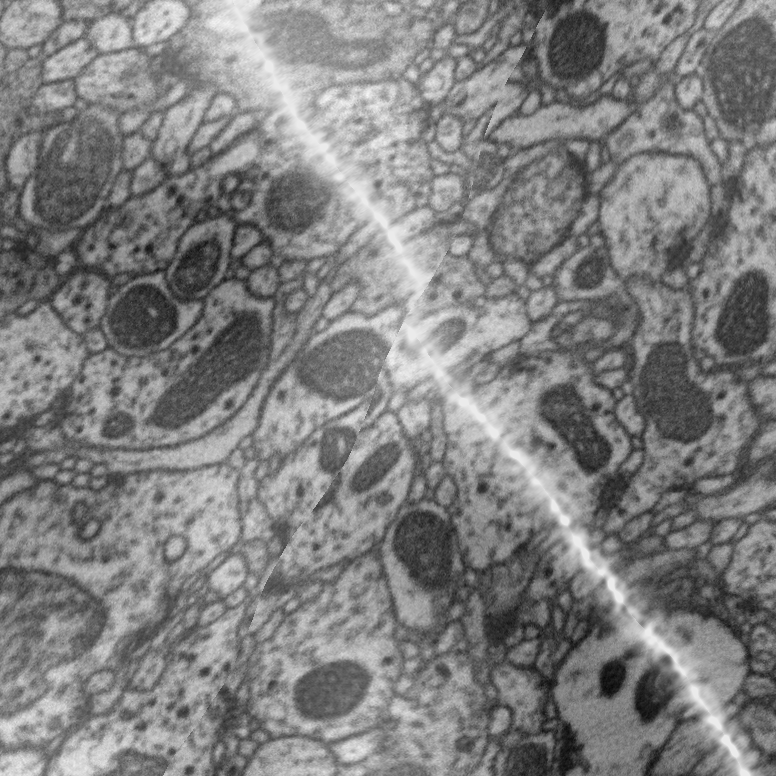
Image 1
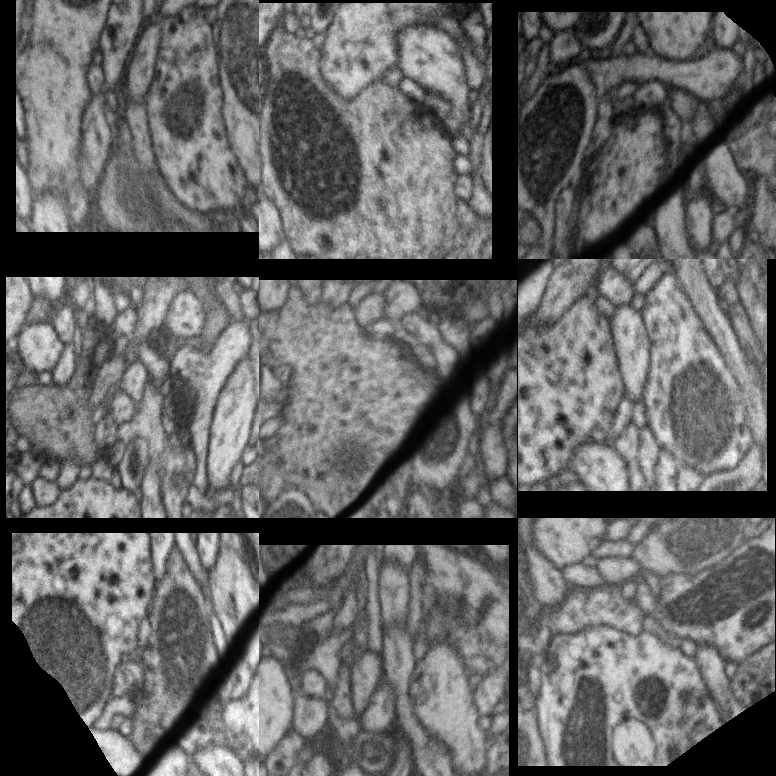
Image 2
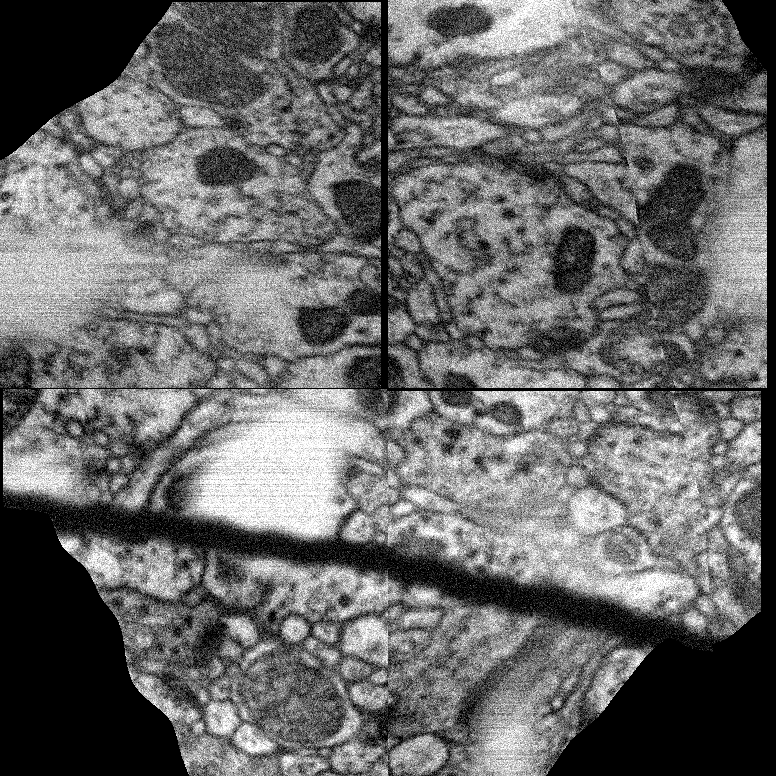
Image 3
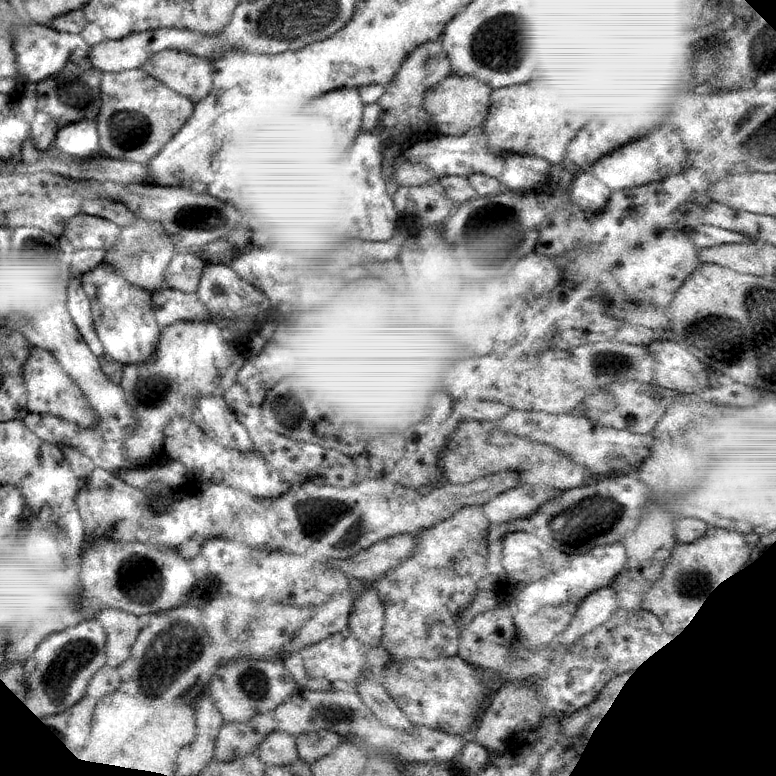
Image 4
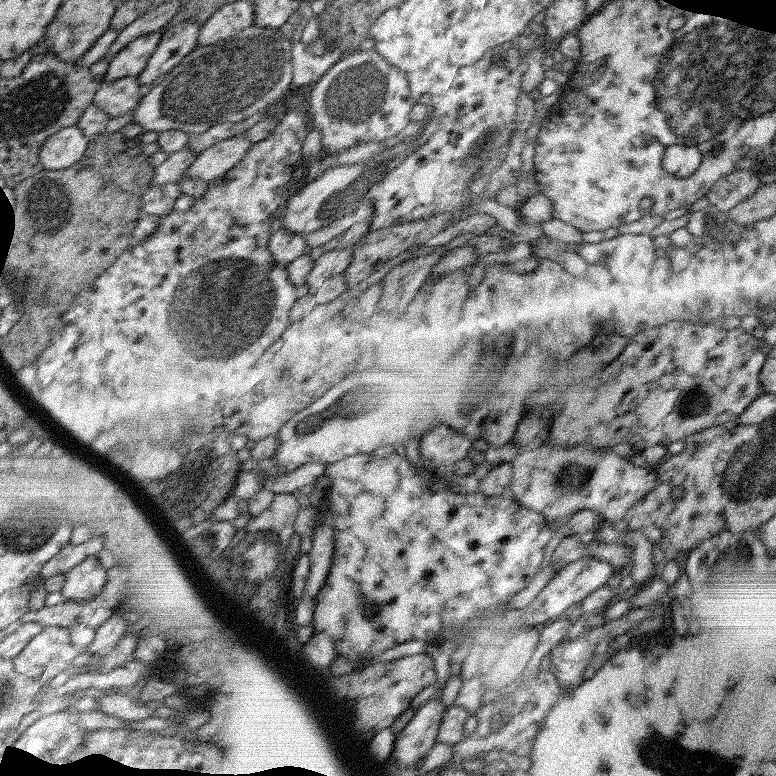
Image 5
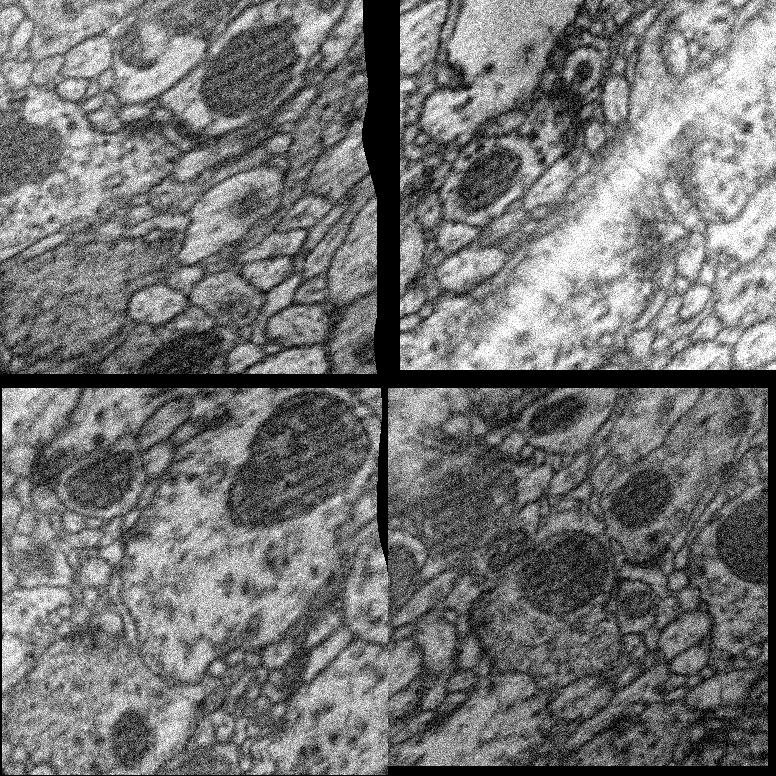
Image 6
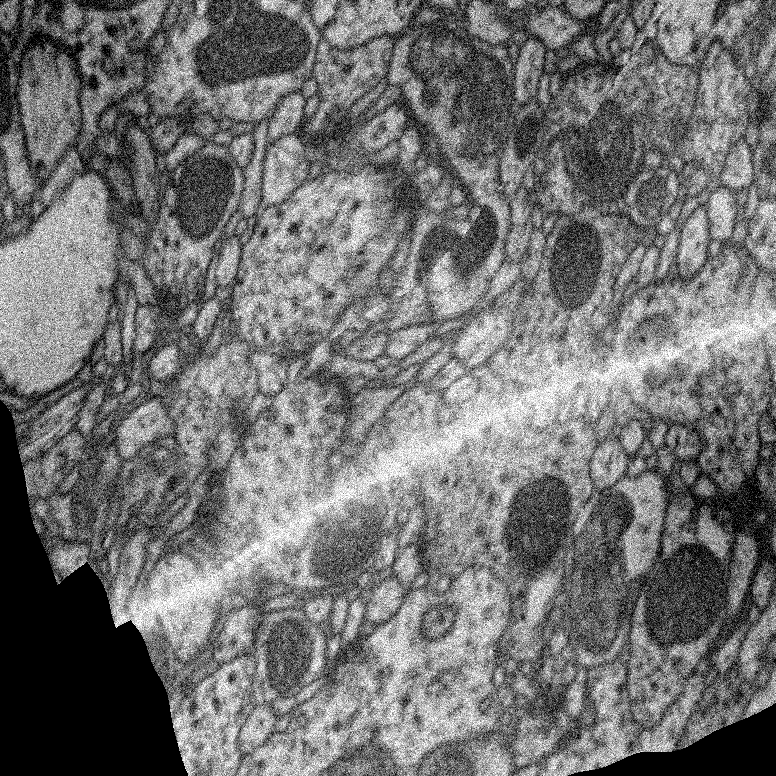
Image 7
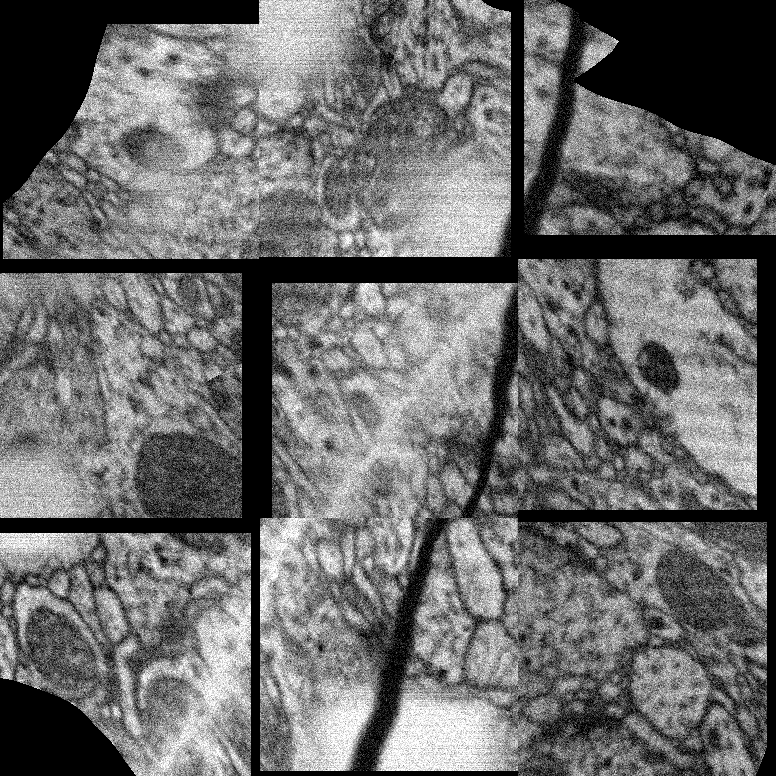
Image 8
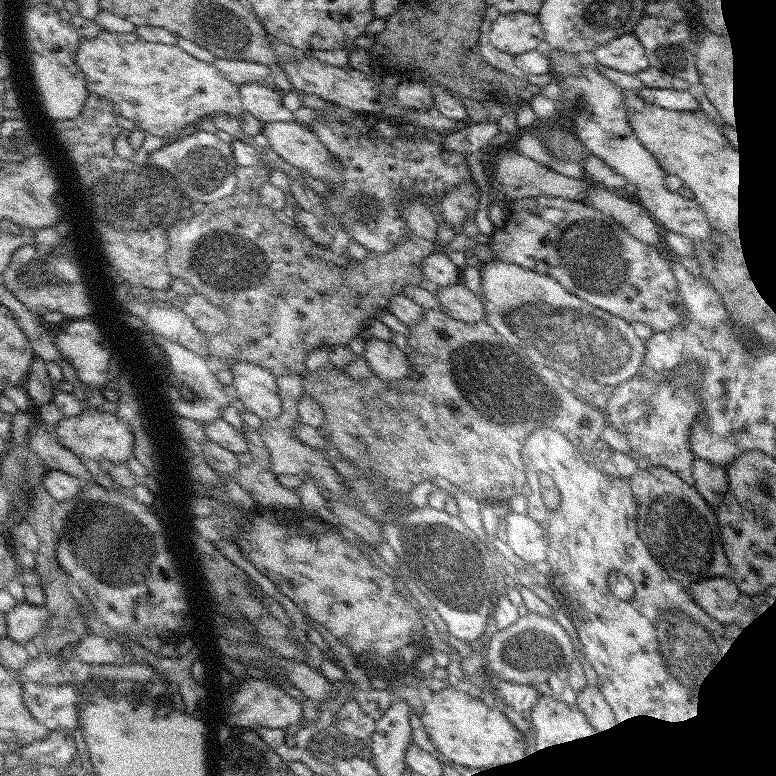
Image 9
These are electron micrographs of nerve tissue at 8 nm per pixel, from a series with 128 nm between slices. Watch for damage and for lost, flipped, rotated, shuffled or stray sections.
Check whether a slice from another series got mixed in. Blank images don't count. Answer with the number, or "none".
4

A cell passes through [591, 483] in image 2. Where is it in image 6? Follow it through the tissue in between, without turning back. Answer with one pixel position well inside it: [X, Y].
[460, 270]

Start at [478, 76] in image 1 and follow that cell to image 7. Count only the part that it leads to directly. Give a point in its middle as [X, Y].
[693, 251]

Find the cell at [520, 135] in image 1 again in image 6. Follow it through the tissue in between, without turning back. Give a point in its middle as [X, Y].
[438, 639]

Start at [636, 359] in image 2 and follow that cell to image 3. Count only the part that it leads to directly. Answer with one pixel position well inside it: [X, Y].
[550, 107]

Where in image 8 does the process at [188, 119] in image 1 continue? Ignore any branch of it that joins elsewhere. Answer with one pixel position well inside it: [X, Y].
[111, 613]

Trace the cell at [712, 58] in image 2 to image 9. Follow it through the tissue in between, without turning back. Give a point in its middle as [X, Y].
[392, 737]

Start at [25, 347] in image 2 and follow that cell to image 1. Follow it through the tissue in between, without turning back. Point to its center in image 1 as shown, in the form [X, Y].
[159, 19]

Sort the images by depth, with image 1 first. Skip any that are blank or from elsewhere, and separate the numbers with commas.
1, 3, 5, 8, 6, 7, 9, 2

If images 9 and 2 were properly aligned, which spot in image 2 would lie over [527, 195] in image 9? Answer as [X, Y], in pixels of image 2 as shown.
[175, 202]

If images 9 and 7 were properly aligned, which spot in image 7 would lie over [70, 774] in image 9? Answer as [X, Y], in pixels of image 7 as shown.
[20, 212]

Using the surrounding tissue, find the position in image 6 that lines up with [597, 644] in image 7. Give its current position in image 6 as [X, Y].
[238, 762]

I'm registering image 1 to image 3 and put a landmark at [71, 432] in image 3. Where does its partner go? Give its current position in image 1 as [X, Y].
[73, 530]

